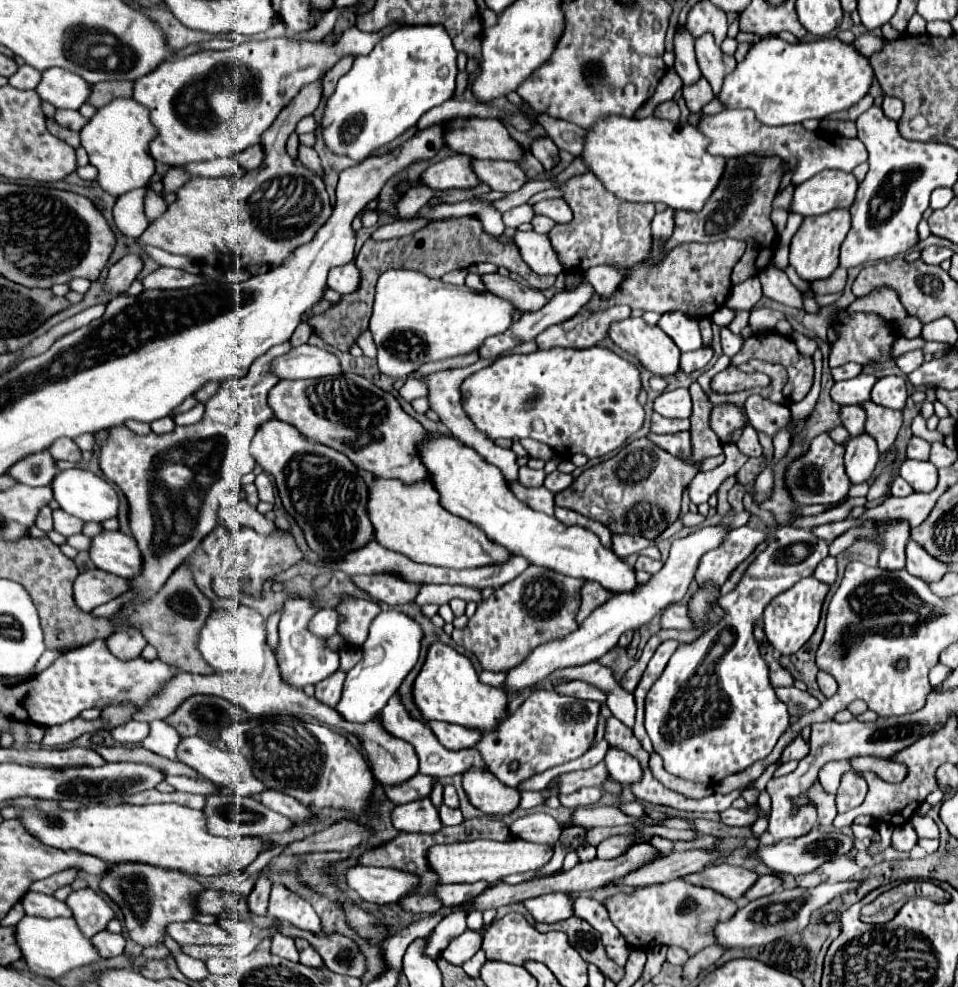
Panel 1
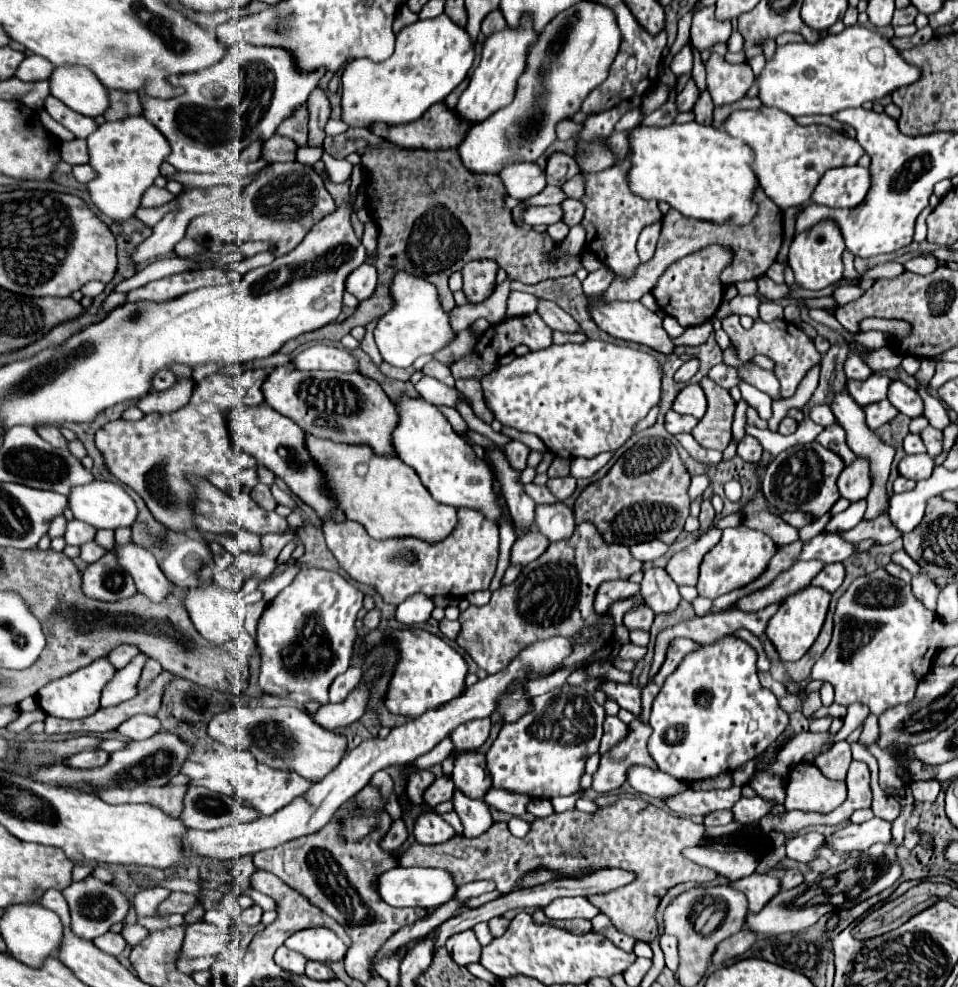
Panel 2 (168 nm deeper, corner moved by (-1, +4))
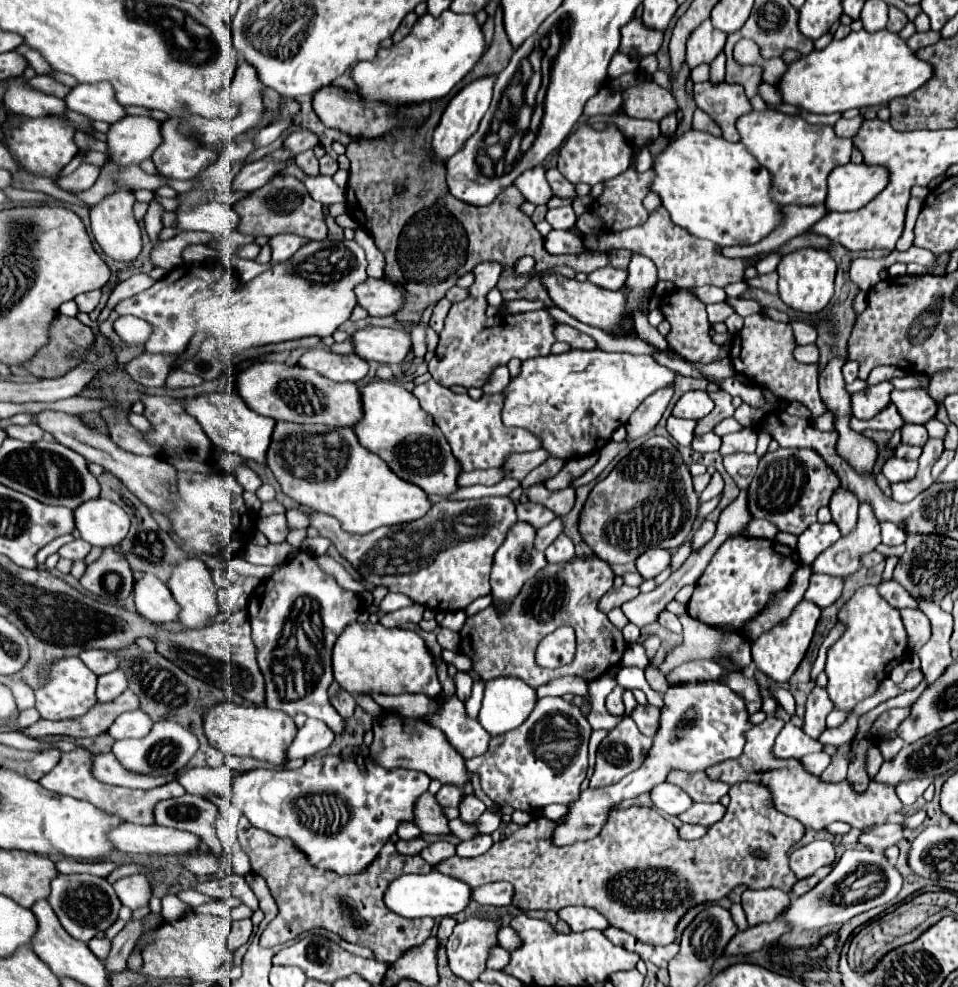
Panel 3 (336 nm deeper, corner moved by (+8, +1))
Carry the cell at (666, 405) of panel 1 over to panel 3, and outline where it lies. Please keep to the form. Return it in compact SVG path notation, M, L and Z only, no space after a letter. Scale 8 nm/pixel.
M687 392L679 398L679 402L673 408L673 416L677 418L693 418L693 420L701 420L705 418L711 410L713 410L713 400L709 398L707 392Z

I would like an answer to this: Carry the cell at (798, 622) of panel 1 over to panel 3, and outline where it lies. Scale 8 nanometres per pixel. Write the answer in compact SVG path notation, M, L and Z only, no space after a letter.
M801 600L793 614L783 622L783 624L777 624L775 628L771 628L769 632L761 634L753 644L751 644L751 656L753 656L753 662L755 666L767 674L771 680L779 682L779 684L785 684L789 682L789 678L793 676L793 672L797 670L799 662L803 660L809 644L811 644L811 638L813 638L813 632L815 632L815 626L819 622L819 616L821 616L821 608L817 608L817 604L813 602L807 602L807 600Z

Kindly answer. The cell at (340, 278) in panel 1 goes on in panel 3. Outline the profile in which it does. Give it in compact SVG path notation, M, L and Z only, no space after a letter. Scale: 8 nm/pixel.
M367 278L367 282L359 284L355 288L355 294L359 298L359 304L369 312L369 316L377 318L395 316L405 302L403 292L397 284L375 278Z

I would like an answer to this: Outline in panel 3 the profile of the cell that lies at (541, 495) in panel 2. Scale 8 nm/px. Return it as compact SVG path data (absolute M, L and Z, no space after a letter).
M533 502L517 504L517 516L519 516L519 520L531 524L533 528L543 528L545 524L549 524L551 520L555 520L553 512L549 512L545 506L533 504Z

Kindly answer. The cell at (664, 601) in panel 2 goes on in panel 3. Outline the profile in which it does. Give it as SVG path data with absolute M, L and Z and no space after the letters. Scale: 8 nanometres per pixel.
M661 612L659 614L659 618L657 618L657 622L661 624L661 626L665 626L665 628L669 628L671 632L675 632L675 634L681 634L683 630L681 630L681 622L679 622L679 618L675 616L675 614L671 614L671 612Z

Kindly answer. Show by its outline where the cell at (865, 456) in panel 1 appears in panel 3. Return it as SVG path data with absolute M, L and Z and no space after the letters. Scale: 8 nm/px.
M839 488L839 490L833 494L829 508L831 508L833 522L835 522L837 528L841 530L841 536L853 532L853 528L857 526L857 508L859 508L857 496L855 496L851 490Z

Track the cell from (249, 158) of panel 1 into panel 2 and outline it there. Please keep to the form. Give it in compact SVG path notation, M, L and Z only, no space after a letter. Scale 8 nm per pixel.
M278 133L270 139L266 139L266 145L262 147L262 159L266 163L294 161L294 155L296 155L296 143Z

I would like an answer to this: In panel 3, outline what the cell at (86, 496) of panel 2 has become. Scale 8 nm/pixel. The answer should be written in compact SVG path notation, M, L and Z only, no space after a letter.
M105 498L81 504L75 510L75 524L81 538L99 548L121 544L129 532L129 516Z

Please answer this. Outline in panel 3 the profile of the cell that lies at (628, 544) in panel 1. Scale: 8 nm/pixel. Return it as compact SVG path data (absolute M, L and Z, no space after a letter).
M653 548L637 558L637 572L645 580L653 580L657 574L661 574L671 564L671 554L661 548Z

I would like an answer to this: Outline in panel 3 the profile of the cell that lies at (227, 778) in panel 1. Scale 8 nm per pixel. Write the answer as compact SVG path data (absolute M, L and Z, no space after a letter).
M323 754L323 756L313 756L309 758L301 768L297 770L271 770L271 768L255 768L255 770L249 770L249 772L243 772L241 776L237 776L233 780L233 798L231 802L249 818L249 822L259 828L259 830L265 830L269 834L273 834L275 838L287 838L299 852L305 852L305 858L309 860L309 864L321 868L321 870L331 870L331 872L337 872L339 876L355 876L357 872L365 872L365 868L369 868L369 864L379 856L381 848L389 842L389 838L397 832L399 824L401 822L413 822L415 820L415 814L413 814L413 808L415 808L415 802L419 800L421 794L427 792L431 784L431 778L423 772L415 772L415 770L405 770L405 768L393 768L393 770L385 770L381 766L377 766L371 758L365 758L365 770L359 770L357 762L349 756L349 754Z

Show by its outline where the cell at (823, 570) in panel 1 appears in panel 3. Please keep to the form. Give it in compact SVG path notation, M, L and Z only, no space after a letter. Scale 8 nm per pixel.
M811 574L809 588L805 592L805 600L817 604L819 608L827 608L841 596L843 580L829 574Z

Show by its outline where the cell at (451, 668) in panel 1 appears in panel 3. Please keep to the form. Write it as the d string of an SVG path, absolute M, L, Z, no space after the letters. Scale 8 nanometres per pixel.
M353 622L333 646L333 676L341 688L355 694L427 694L437 698L441 694L441 684L437 680L437 670L433 656L425 642L411 630L405 628L385 628L371 622Z

